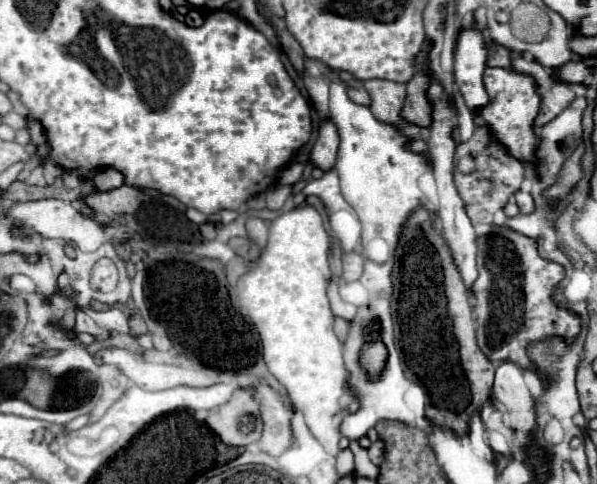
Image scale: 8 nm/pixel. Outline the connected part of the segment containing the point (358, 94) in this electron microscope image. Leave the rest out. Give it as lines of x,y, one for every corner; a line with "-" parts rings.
350,86
348,88
348,98
352,100
352,102
358,102
358,104
364,104
364,106
368,106
370,104
370,98
368,98
368,92
360,86
360,88
354,88
354,86

